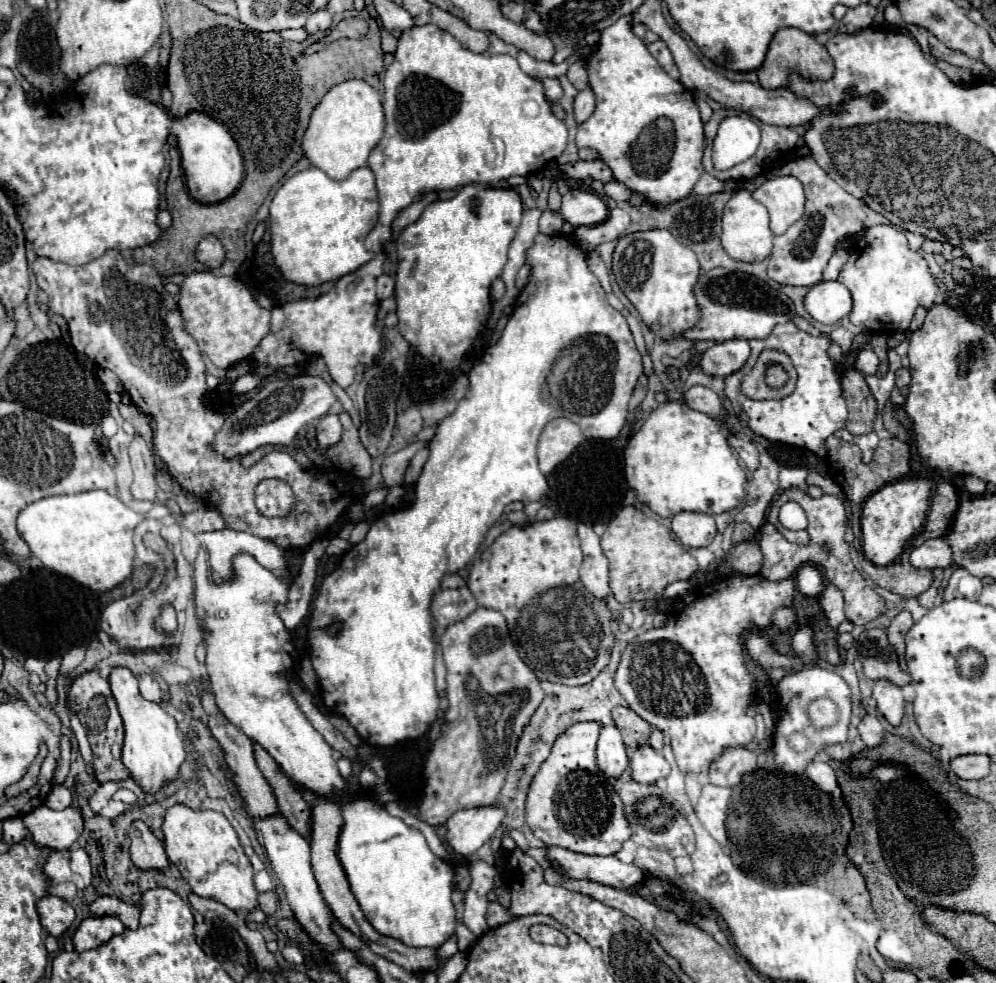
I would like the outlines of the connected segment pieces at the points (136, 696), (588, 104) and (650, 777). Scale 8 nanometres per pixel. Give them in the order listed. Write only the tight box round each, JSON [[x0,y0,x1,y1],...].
[[110,668,186,794],[574,88,594,124],[630,746,670,784]]

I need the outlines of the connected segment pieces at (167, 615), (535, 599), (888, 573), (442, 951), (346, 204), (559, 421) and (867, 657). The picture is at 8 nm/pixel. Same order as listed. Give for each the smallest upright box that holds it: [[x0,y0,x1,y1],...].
[[154,604,178,634],[468,518,614,686],[862,552,934,596],[436,936,458,964],[270,166,380,286],[538,418,582,474],[854,628,910,686]]

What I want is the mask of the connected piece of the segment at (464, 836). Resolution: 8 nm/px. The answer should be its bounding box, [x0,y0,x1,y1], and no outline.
[446,806,506,856]

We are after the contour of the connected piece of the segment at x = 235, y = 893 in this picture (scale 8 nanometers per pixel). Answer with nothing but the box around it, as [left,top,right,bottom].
[162,804,258,914]

